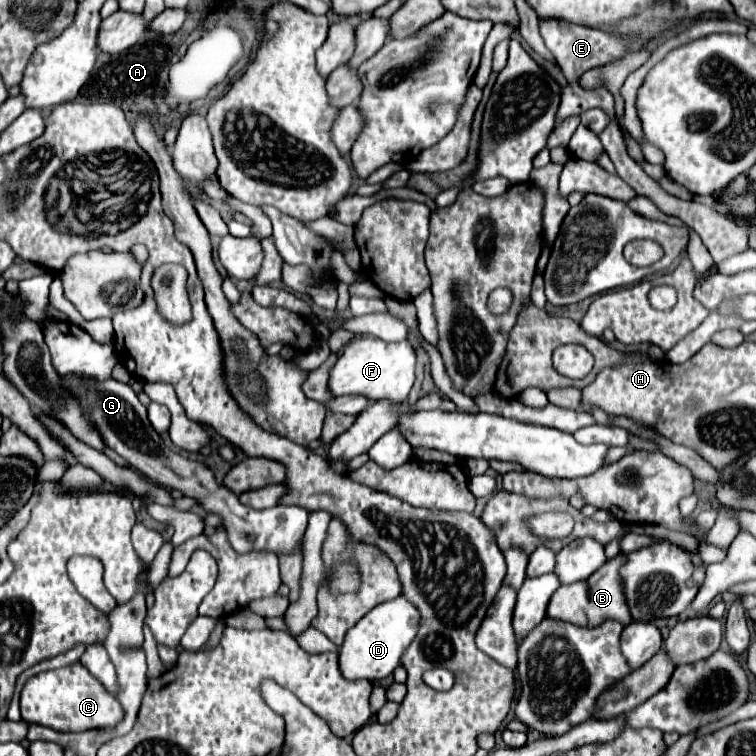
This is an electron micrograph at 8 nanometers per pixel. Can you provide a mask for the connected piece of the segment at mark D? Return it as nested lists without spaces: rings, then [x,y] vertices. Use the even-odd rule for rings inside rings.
[[[404,595],[390,599],[386,603],[380,603],[370,613],[366,613],[346,635],[344,647],[340,653],[340,669],[344,669],[344,675],[348,679],[368,679],[368,681],[380,681],[388,677],[398,665],[416,637],[420,627],[420,613]]]

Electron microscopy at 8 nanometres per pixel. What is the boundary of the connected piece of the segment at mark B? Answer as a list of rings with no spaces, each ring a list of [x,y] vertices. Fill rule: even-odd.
[[[624,553],[616,555],[614,559],[606,561],[594,575],[588,577],[588,581],[578,581],[572,585],[562,585],[550,599],[548,603],[548,617],[556,617],[562,621],[570,621],[576,625],[598,625],[600,621],[606,619],[616,619],[622,625],[628,625],[632,621],[628,603],[626,603],[626,591],[624,591],[624,581],[620,575],[620,569],[628,563],[628,557]]]

